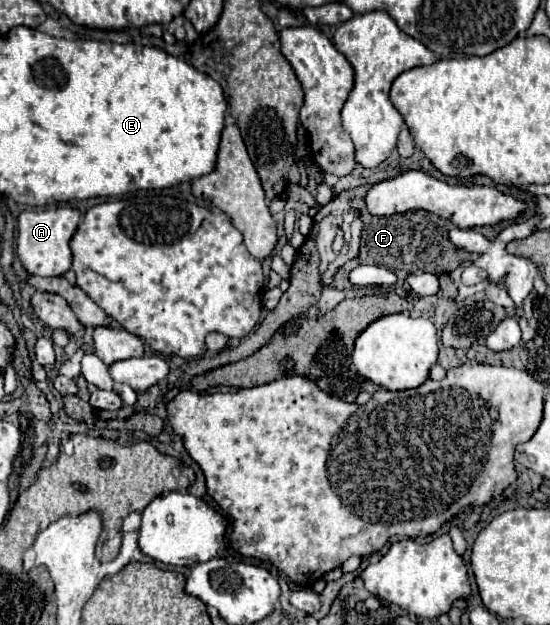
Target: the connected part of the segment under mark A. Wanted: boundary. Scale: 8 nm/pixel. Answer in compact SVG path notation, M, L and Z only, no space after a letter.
M51 206L41 210L26 210L19 213L17 225L19 225L19 235L17 235L17 257L23 263L23 267L31 275L41 275L41 277L53 277L53 275L63 275L65 271L71 269L71 249L69 241L81 221L79 210L69 206Z

